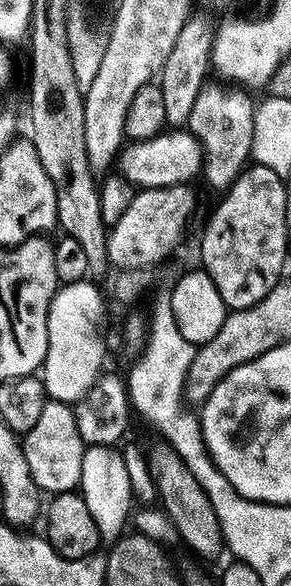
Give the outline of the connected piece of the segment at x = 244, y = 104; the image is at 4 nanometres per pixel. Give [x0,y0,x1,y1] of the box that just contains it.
[188,85,255,190]

